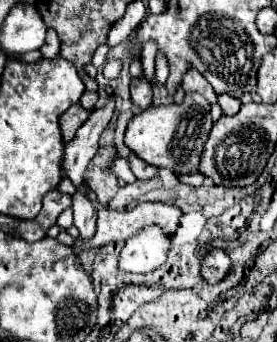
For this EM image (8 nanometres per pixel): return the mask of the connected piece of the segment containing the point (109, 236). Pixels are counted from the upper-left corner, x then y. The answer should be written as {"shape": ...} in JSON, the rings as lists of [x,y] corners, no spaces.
{"shape":[[[88,191],[88,197],[94,199],[96,203],[96,209],[98,209],[98,229],[96,233],[90,237],[90,239],[76,239],[72,251],[74,253],[82,253],[82,251],[88,251],[88,249],[94,249],[94,247],[100,247],[100,245],[106,245],[110,241],[126,241],[130,239],[134,233],[138,233],[138,229],[146,227],[146,225],[162,225],[162,229],[166,229],[166,233],[174,235],[176,227],[178,227],[178,219],[182,215],[182,211],[174,205],[168,205],[168,203],[160,203],[160,201],[154,201],[154,203],[140,203],[136,205],[134,209],[130,211],[110,211],[108,207],[102,207],[94,195],[94,191]]]}

